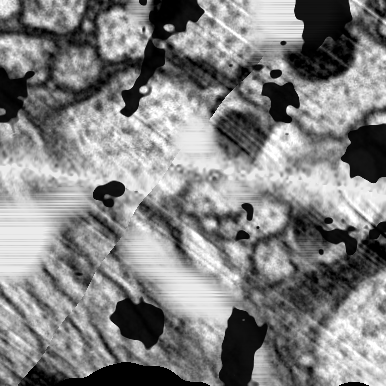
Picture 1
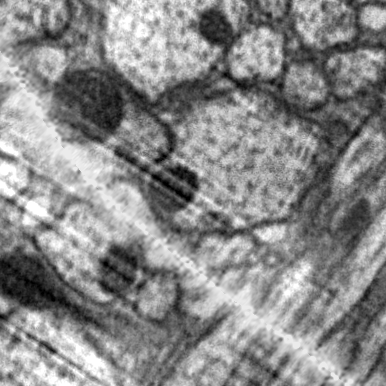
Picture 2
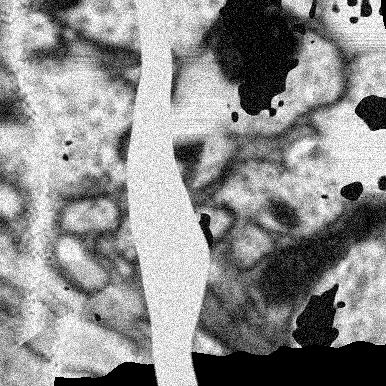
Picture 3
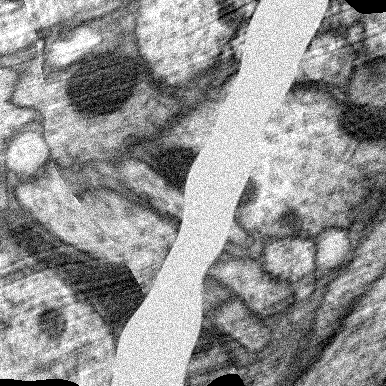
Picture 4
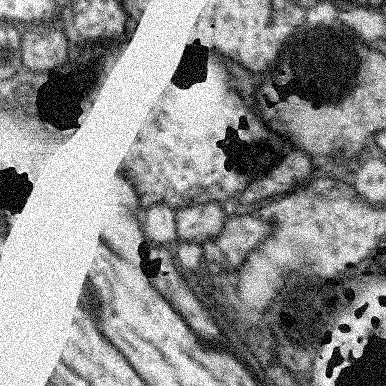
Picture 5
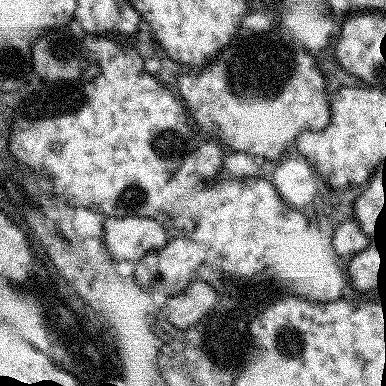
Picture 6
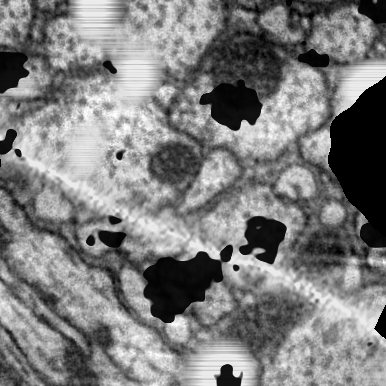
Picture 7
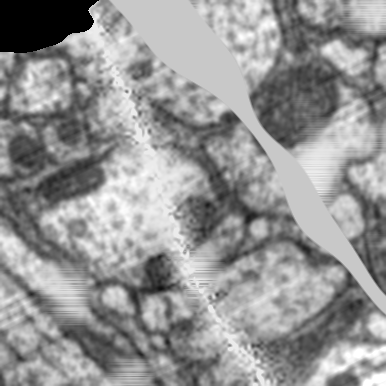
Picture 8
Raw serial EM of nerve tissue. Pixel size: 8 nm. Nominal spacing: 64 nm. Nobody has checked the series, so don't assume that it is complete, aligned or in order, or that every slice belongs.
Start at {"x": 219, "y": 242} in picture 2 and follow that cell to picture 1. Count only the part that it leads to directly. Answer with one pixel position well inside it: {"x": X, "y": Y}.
{"x": 211, "y": 198}

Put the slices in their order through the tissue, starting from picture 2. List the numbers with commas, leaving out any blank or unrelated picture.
2, 1, 7, 3, 5, 4, 8, 6

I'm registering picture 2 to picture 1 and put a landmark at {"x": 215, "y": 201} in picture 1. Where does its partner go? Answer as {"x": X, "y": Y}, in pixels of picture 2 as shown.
{"x": 227, "y": 253}

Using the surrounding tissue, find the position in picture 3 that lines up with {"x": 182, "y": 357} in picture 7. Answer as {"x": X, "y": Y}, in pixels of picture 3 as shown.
{"x": 217, "y": 299}

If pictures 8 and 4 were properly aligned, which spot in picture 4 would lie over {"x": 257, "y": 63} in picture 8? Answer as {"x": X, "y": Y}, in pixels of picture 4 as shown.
{"x": 157, "y": 49}

